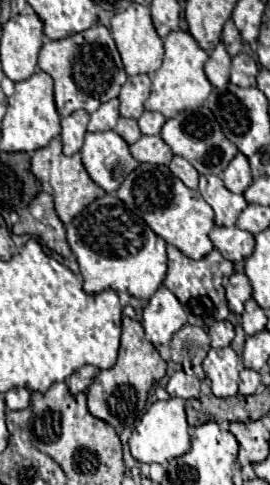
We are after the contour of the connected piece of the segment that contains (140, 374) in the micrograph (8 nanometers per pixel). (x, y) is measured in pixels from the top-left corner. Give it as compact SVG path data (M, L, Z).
M123 317L123 335L121 335L121 349L119 359L111 369L99 371L93 383L87 389L87 405L89 413L113 427L133 427L135 421L143 415L147 393L155 381L159 381L167 371L167 363L161 359L157 349L147 341L145 331L139 321Z

